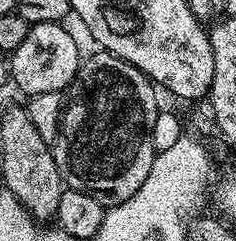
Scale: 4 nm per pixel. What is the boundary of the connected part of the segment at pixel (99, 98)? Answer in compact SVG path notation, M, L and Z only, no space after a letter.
M95 50L88 60L86 57L80 63L73 92L76 92L76 96L72 100L70 97L64 107L61 131L53 145L57 170L64 185L85 194L93 194L93 198L104 206L133 198L133 194L141 190L145 178L149 178L149 170L155 161L153 122L157 122L157 114L161 111L161 104L155 97L156 85L141 70L137 70L135 64L125 62L112 52Z

